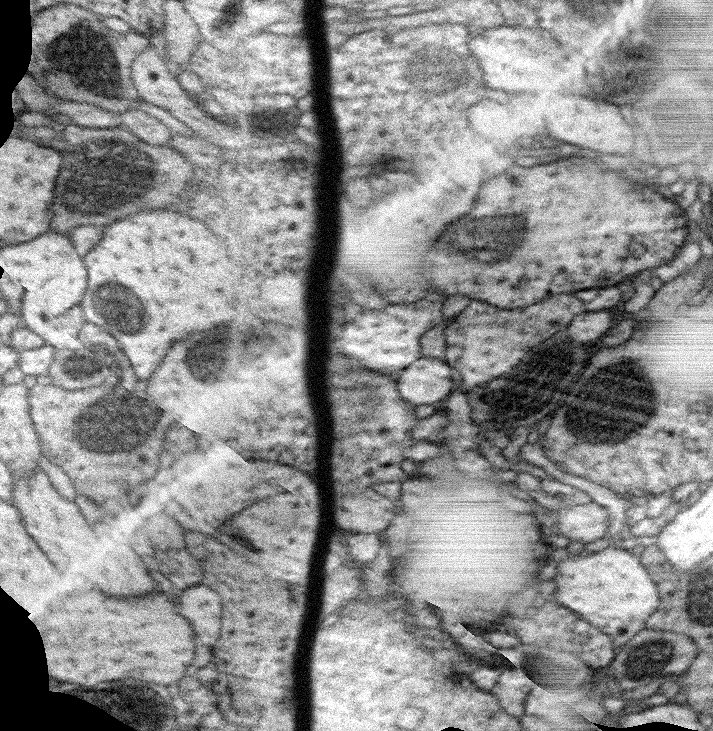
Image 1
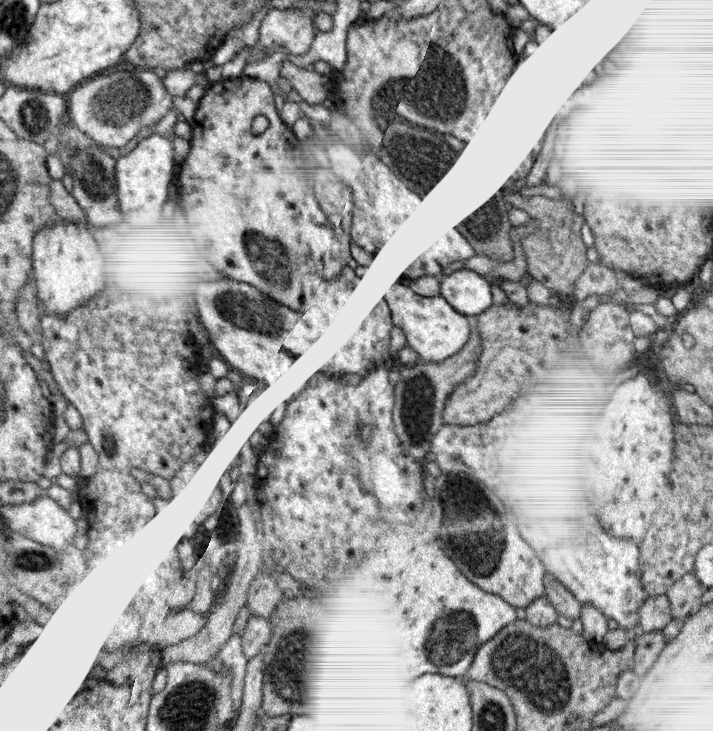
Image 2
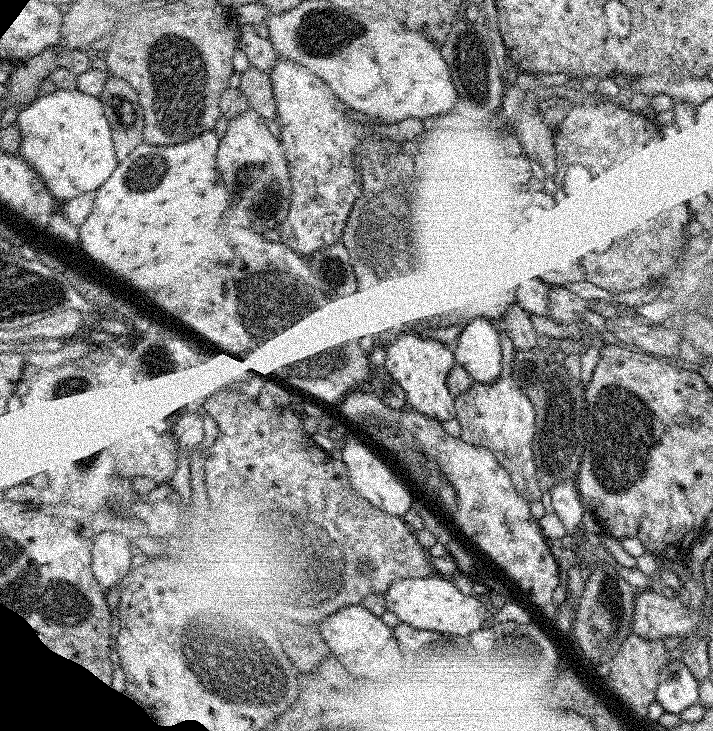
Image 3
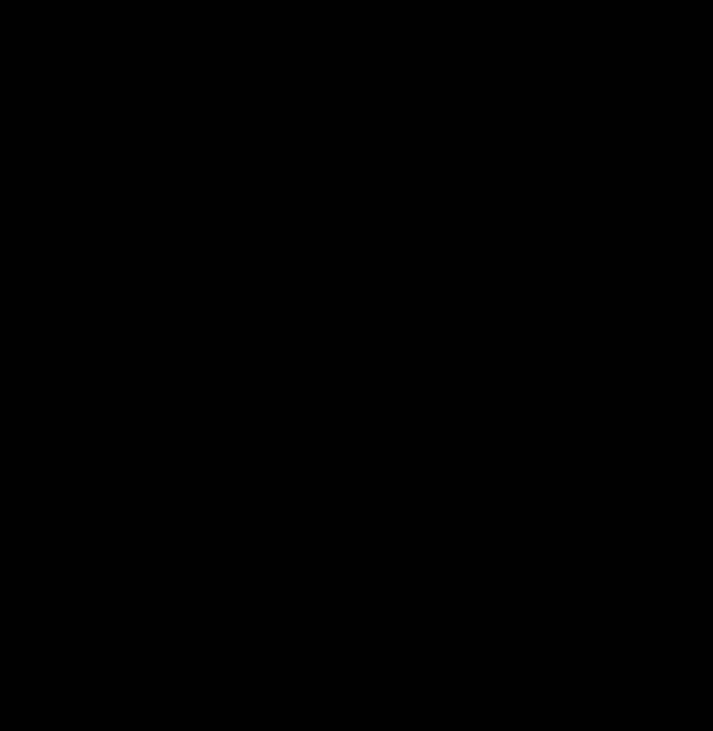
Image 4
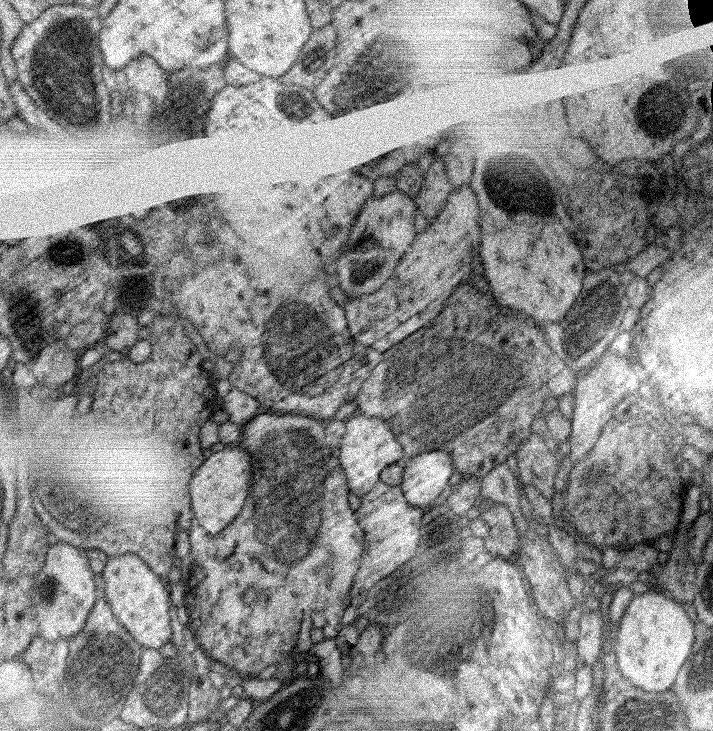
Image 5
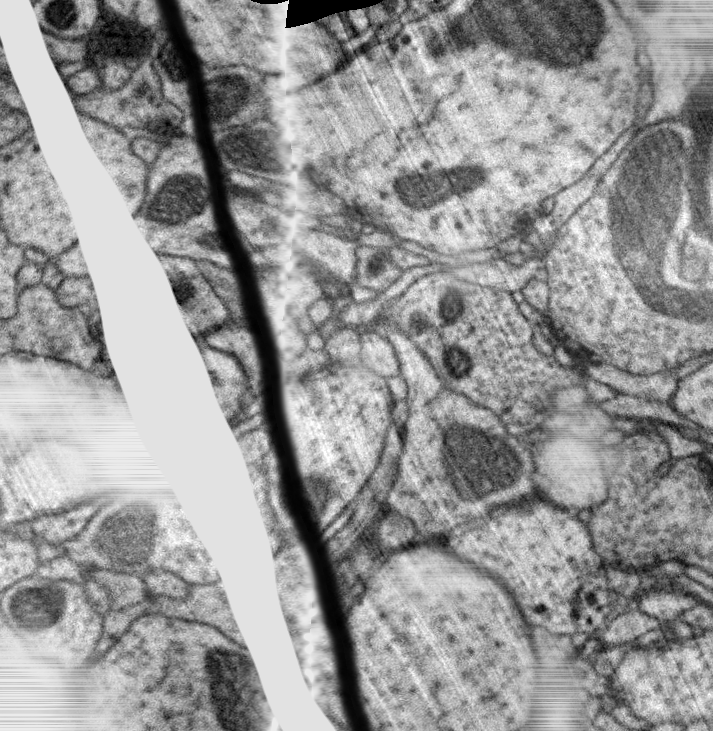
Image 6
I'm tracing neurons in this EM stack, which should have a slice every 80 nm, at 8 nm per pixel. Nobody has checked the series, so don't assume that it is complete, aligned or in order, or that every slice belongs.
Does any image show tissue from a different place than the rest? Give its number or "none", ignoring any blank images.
6

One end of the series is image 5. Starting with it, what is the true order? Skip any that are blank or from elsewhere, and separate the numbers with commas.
5, 3, 1, 2

